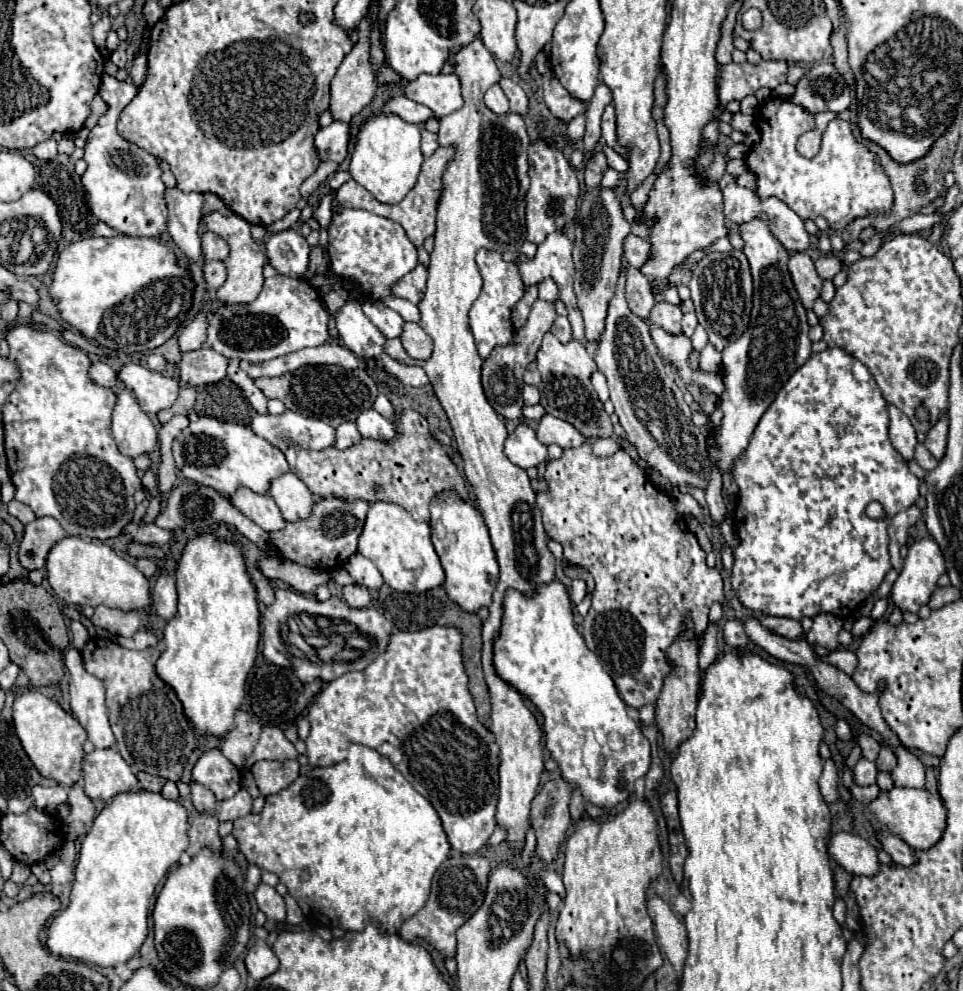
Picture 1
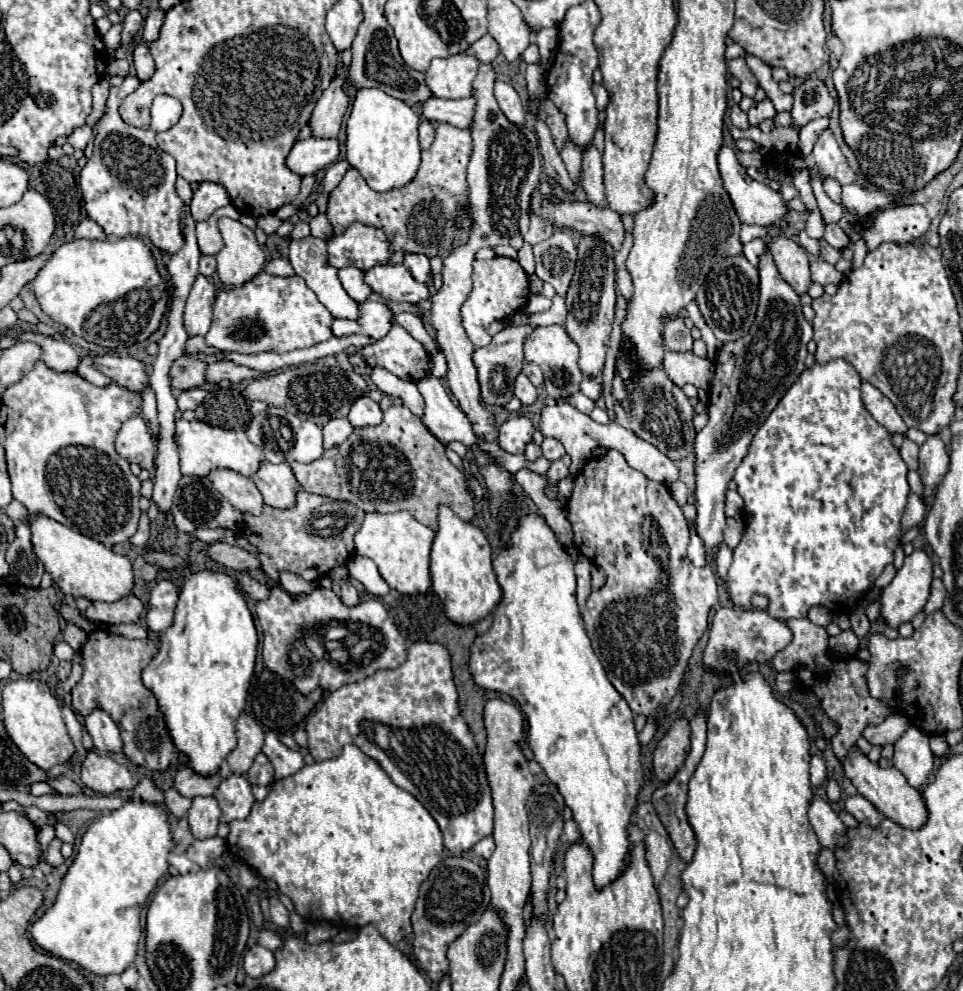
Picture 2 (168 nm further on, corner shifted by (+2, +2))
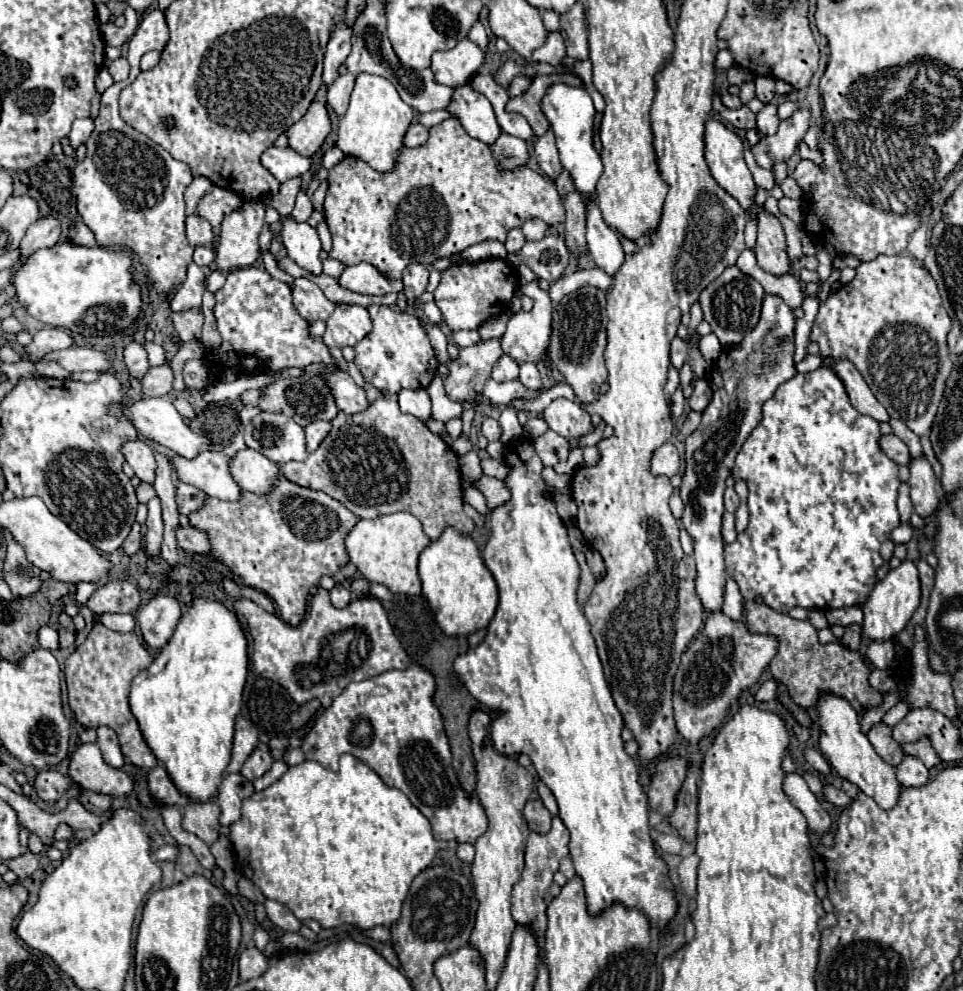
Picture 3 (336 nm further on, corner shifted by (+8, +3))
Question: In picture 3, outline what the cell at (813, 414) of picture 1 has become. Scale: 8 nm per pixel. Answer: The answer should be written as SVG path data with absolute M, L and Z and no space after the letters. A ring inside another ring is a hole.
M818 367L816 371L810 373L796 373L790 381L782 383L774 397L764 403L764 417L758 423L758 427L748 435L744 441L742 449L738 451L736 465L734 465L734 479L744 479L748 483L748 511L750 511L750 523L748 527L738 533L736 541L726 545L724 557L726 557L726 569L728 575L738 583L740 593L746 601L760 597L766 605L770 605L774 611L788 613L792 607L804 607L804 609L840 609L840 607L854 607L862 605L866 597L870 595L872 587L876 585L876 571L884 565L884 559L880 555L880 545L890 537L892 529L900 525L900 515L896 509L896 497L898 497L898 487L900 487L900 477L898 477L898 465L890 461L882 449L878 447L880 439L880 425L868 415L858 413L844 389L844 383L836 377L836 373L830 367Z

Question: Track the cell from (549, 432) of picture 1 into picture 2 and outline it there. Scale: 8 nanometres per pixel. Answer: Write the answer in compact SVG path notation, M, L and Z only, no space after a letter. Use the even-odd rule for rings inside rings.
M554 402L554 404L548 404L544 406L542 410L542 418L540 418L540 432L548 438L556 438L558 442L562 442L562 446L566 448L566 454L572 458L572 464L570 464L570 474L566 478L562 478L558 482L558 486L572 486L574 482L574 476L582 470L582 466L590 460L592 456L592 450L596 446L604 446L604 448L614 448L618 452L624 454L626 462L630 462L632 468L640 470L642 474L646 474L650 480L656 480L656 482L662 482L666 486L670 486L672 482L678 480L678 466L668 458L664 456L662 452L658 452L652 444L644 442L642 438L638 438L632 430L628 428L622 428L618 426L616 422L610 422L610 424L598 424L594 422L588 414L582 414L580 410L576 410L572 404L568 402Z

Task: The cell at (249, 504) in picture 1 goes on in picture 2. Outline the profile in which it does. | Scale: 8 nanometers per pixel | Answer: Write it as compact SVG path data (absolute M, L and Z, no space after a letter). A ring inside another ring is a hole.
M216 470L210 476L212 486L240 512L246 514L262 514L264 508L264 498L260 494L260 490L256 490L256 484L246 478L240 476L232 470Z

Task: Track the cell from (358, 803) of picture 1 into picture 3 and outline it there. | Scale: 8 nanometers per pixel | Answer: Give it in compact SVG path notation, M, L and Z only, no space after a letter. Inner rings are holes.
M342 755L340 757L340 769L336 773L324 769L316 761L302 761L300 765L288 767L288 771L284 773L284 777L280 781L276 781L274 785L266 787L260 793L250 795L242 803L242 817L234 825L230 825L230 841L232 841L232 847L234 847L236 859L238 859L236 867L240 869L240 873L244 877L248 877L264 893L266 899L274 899L274 901L286 905L300 921L316 919L324 929L340 927L344 923L356 925L360 929L372 929L376 925L390 927L394 921L400 919L402 901L408 895L410 883L414 881L414 877L420 871L424 871L432 863L436 851L440 849L440 841L434 839L428 819L410 803L410 799L400 789L392 789L392 787L384 785L384 781L366 763L354 759L352 755Z

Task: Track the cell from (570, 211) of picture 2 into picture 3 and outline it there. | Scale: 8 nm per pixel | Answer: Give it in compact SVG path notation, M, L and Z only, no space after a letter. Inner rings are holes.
M446 119L442 121L440 125L432 127L430 129L430 137L426 141L426 145L420 145L416 149L408 149L408 147L402 147L398 151L398 161L396 161L396 167L390 171L390 173L378 173L374 169L370 169L370 165L366 165L366 161L358 159L358 157L344 157L338 165L334 165L330 169L330 175L328 175L328 193L326 193L326 201L324 201L324 211L326 211L326 223L330 227L330 233L332 233L332 251L328 253L332 259L338 259L342 261L344 265L356 265L360 261L366 261L370 265L374 265L384 277L390 277L390 279L402 279L402 271L404 267L412 265L412 263L424 263L424 265L430 265L434 263L436 259L442 259L442 257L450 257L454 253L462 253L468 245L474 245L474 243L480 243L480 241L488 241L488 239L496 239L496 241L506 241L506 235L510 229L514 227L522 227L524 221L528 221L530 217L538 217L542 219L544 223L548 225L556 225L556 223L562 223L564 221L564 205L556 193L556 187L550 179L542 177L540 173L532 171L530 167L522 165L522 169L500 169L498 167L498 161L494 161L494 155L490 153L490 145L470 137L458 119Z

